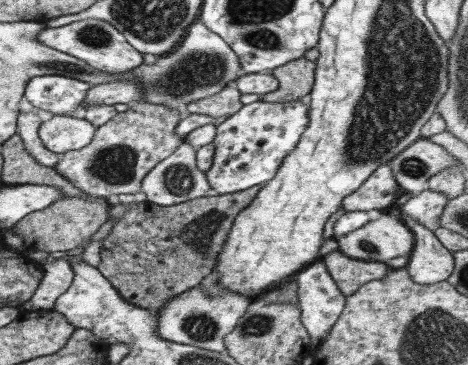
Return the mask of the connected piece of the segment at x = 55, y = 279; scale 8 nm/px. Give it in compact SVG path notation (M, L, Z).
M64 258L47 261L42 266L43 276L34 295L22 305L27 313L38 310L54 310L58 297L62 295L73 282L75 276L71 263Z

